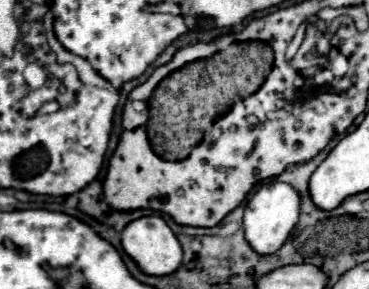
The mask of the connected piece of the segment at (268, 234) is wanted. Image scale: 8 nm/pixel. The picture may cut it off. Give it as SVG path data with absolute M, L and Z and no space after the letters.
M270 182L264 184L246 204L244 210L244 230L248 244L258 254L274 254L290 236L292 228L296 226L300 216L300 198L294 186L286 182Z

